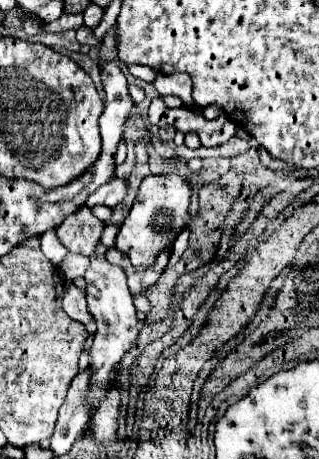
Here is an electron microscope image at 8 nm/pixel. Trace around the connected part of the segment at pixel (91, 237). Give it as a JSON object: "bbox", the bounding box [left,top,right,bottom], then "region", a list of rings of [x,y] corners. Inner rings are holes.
{"bbox":[58,206,104,256],"region":[[[80,206],[74,214],[66,216],[66,220],[58,226],[58,238],[68,248],[68,252],[90,256],[94,252],[94,248],[98,246],[96,240],[100,240],[102,228],[104,228],[104,224],[100,224],[100,220],[96,220],[96,216],[90,214],[90,208],[88,206]]]}

